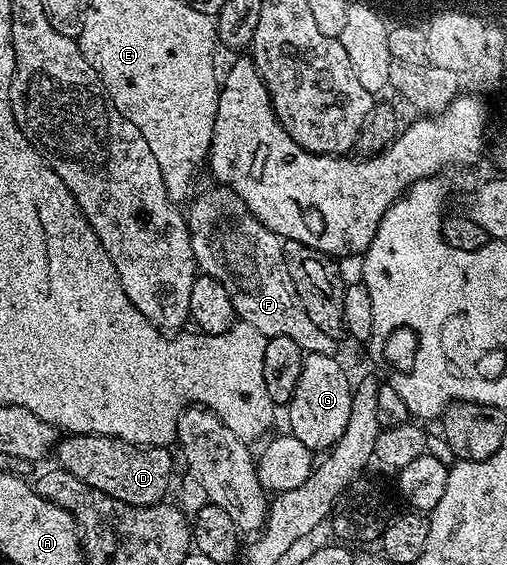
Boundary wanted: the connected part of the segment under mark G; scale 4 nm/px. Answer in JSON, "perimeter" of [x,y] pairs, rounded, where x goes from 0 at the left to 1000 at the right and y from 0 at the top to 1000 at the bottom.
{"perimeter":[[[645,625],[602,627],[580,699],[564,719],[574,772],[611,796],[655,793],[682,761],[694,717],[694,687],[665,634]]]}

